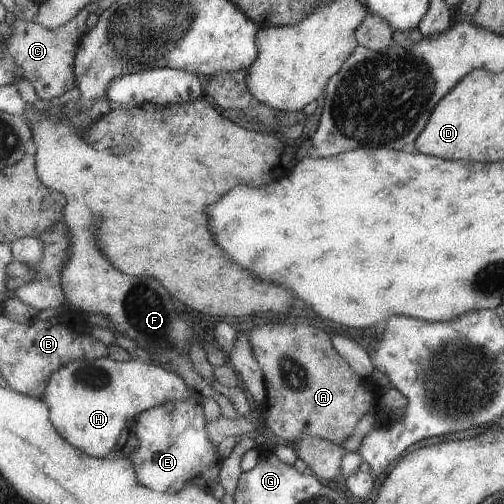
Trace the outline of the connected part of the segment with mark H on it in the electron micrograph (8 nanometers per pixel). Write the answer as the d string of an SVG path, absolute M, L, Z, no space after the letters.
M138 353L128 361L118 361L110 357L97 359L90 357L74 359L66 363L52 375L45 392L45 401L50 405L51 419L60 434L74 446L94 457L102 458L102 456L110 456L114 450L117 450L118 441L126 426L145 410L166 401L184 400L189 392L190 389L182 377L165 370L162 365L153 363L148 357Z

